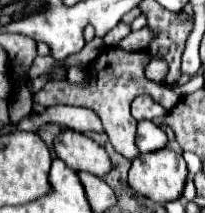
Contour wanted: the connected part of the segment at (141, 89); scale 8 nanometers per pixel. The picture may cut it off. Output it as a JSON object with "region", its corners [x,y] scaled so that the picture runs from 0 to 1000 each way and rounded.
{"region":[[[507,221],[478,268],[429,305],[420,362],[400,390],[341,390],[341,380],[244,380],[224,408],[176,446],[176,484],[205,484],[205,502],[254,502],[273,484],[312,493],[400,493],[439,502],[478,531],[478,549],[507,577],[517,634],[537,643],[546,690],[605,728],[615,746],[654,746],[683,728],[663,690],[659,638],[668,568],[634,540],[634,484],[663,446],[727,446],[751,474],[780,484],[820,526],[829,526],[878,474],[878,455],[751,380],[722,380],[702,362],[712,305],[741,286],[741,249],[722,230],[693,239],[605,239],[576,221]]]}

